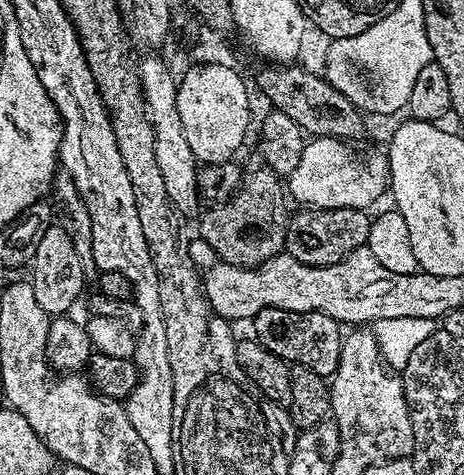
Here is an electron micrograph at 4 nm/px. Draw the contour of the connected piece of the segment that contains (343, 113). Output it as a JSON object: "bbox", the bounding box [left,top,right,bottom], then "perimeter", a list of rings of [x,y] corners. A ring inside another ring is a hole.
{"bbox":[256,65,364,141],"perimeter":[[[264,65],[256,75],[256,87],[272,102],[275,110],[286,113],[309,136],[328,136],[330,138],[352,141],[355,135],[364,131],[360,120],[361,108],[353,103],[338,89],[328,84],[323,74],[315,75],[301,65]]]}

